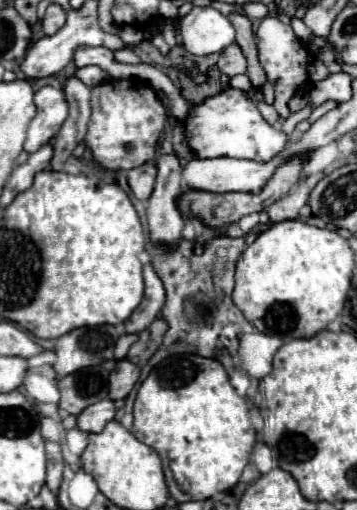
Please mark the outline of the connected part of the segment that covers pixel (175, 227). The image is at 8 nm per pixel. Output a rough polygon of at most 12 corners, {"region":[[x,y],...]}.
{"region":[[157,159],[147,201],[153,243],[177,243],[183,229],[181,165]]}

